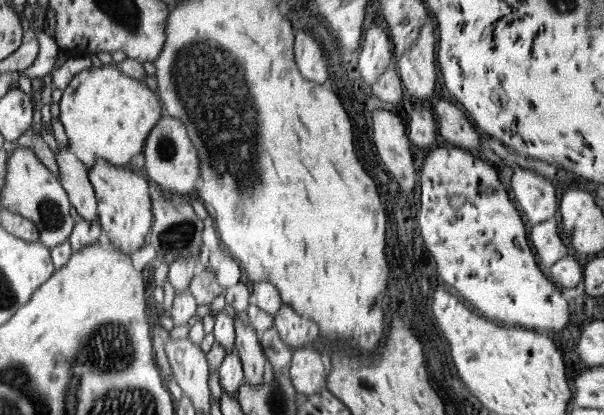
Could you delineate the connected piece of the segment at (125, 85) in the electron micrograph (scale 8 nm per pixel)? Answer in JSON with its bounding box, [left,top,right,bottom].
[59,65,165,170]

